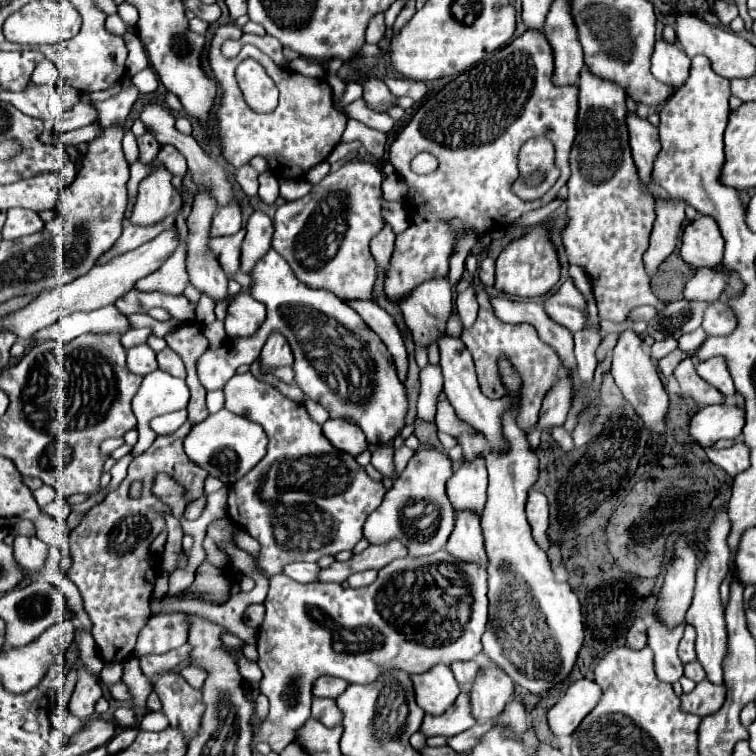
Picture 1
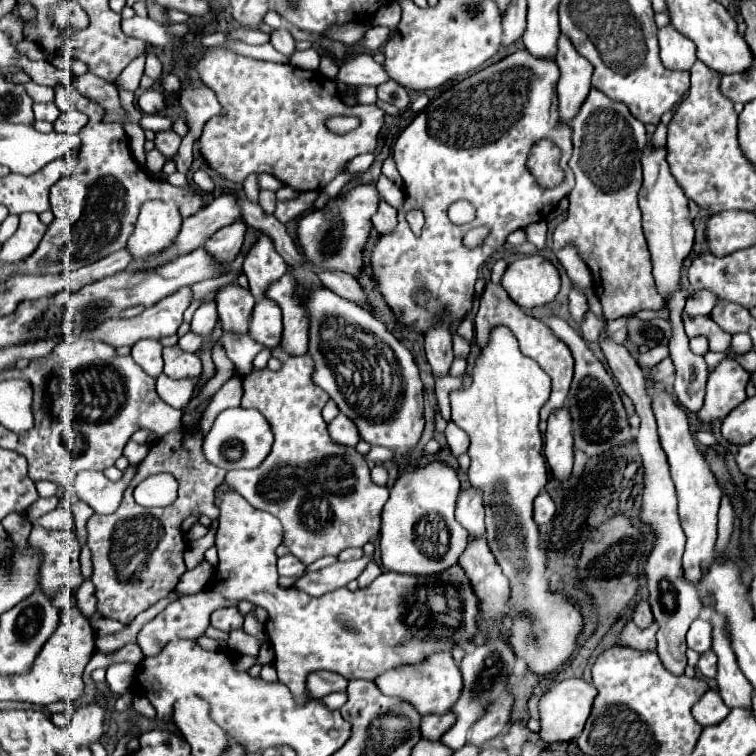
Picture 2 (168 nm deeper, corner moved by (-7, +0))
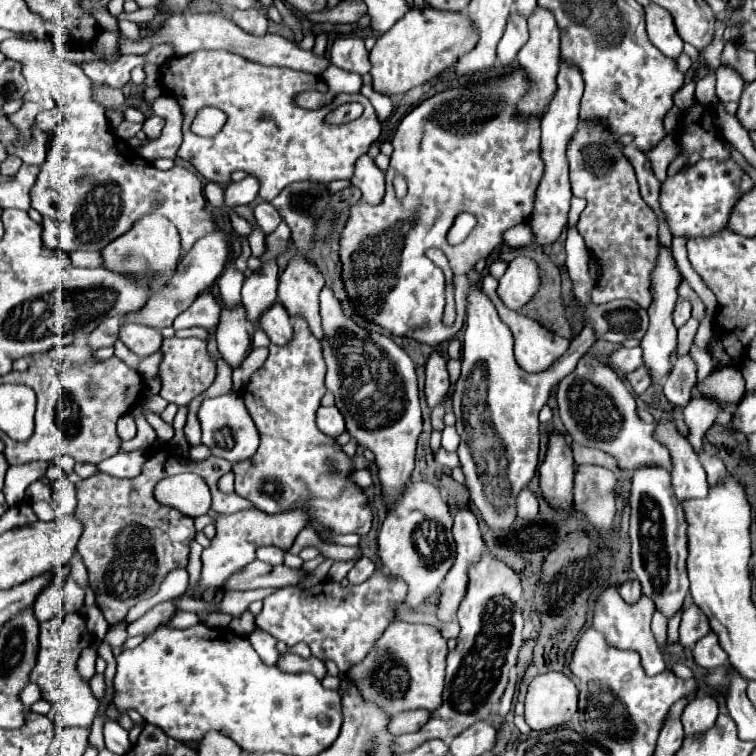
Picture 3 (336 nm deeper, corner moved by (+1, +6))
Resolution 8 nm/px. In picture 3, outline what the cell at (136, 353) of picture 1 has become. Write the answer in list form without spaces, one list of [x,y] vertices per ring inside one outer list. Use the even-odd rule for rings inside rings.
[[[127,323],[119,329],[119,339],[141,359],[149,357],[153,353],[159,351],[161,347],[161,333],[153,327],[145,327],[145,325],[137,325],[137,323]]]

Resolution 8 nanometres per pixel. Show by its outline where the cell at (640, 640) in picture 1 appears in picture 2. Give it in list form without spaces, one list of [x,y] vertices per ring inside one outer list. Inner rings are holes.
[[[645,599],[635,605],[635,609],[633,609],[633,621],[635,621],[639,627],[647,627],[647,625],[653,621],[651,607],[649,607],[649,603],[647,603]]]

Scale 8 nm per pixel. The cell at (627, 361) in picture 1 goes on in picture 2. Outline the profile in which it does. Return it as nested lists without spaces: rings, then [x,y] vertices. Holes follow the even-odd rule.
[[[665,391],[653,393],[653,413],[657,417],[661,447],[667,453],[669,465],[671,465],[671,479],[677,487],[679,497],[679,519],[683,525],[683,531],[687,535],[687,547],[683,555],[683,571],[685,577],[691,583],[699,583],[699,577],[705,573],[701,571],[701,563],[713,561],[715,557],[715,541],[717,541],[717,511],[721,501],[721,487],[715,479],[715,475],[709,469],[709,463],[705,461],[705,455],[697,449],[697,443],[689,431],[687,413],[683,407],[679,407],[671,395]]]

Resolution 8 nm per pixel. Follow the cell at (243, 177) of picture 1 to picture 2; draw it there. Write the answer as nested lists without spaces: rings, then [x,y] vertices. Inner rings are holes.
[[[261,191],[259,193],[259,205],[261,205],[261,209],[265,213],[271,215],[275,211],[275,203],[277,203],[277,199],[275,199],[275,193],[273,191]]]

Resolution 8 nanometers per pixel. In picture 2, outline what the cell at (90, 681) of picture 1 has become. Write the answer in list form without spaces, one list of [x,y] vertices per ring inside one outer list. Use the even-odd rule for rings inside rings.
[[[97,703],[77,709],[75,715],[71,717],[71,727],[69,727],[75,747],[83,749],[95,743],[103,735],[105,719],[107,719],[107,713]]]

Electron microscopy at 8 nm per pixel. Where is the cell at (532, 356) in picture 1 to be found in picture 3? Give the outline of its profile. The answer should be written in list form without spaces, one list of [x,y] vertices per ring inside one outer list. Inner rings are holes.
[[[485,275],[483,281],[481,281],[481,291],[493,301],[493,305],[497,307],[499,311],[499,317],[503,319],[503,323],[511,329],[513,337],[515,337],[515,359],[517,363],[527,371],[527,373],[537,373],[537,371],[545,371],[549,369],[567,349],[569,349],[569,339],[549,331],[547,327],[543,327],[539,321],[527,317],[527,315],[521,315],[509,307],[505,307],[505,303],[499,299],[499,295],[495,293],[497,289],[497,279],[493,279],[491,275]]]

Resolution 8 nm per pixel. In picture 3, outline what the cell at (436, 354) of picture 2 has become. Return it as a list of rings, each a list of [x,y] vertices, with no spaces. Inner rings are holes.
[[[433,351],[425,365],[425,397],[429,407],[433,409],[437,403],[441,403],[441,397],[449,389],[449,371],[447,361],[439,351]]]

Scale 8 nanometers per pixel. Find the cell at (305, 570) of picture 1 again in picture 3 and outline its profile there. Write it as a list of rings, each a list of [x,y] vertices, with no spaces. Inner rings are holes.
[[[259,547],[257,549],[257,559],[269,563],[269,565],[283,565],[283,555],[285,551],[279,547]]]

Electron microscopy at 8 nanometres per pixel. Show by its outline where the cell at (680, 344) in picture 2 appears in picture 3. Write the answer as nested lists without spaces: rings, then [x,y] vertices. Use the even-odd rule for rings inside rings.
[[[679,355],[669,377],[667,383],[663,385],[663,393],[665,397],[679,407],[685,407],[691,399],[691,391],[697,385],[697,365],[691,359],[691,355]]]

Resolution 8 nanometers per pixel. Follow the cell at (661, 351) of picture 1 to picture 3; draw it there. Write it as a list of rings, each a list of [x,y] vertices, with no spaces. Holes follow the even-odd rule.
[[[621,347],[619,351],[615,351],[609,359],[609,363],[621,373],[621,375],[627,375],[631,371],[635,371],[639,365],[643,365],[643,351],[639,347],[633,347],[633,349],[627,349],[627,347]]]

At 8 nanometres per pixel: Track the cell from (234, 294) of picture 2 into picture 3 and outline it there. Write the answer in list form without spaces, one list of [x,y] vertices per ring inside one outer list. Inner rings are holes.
[[[239,303],[235,307],[225,307],[221,311],[219,323],[217,323],[217,345],[221,357],[231,365],[237,367],[251,349],[251,335],[255,325],[245,317],[245,307]]]

